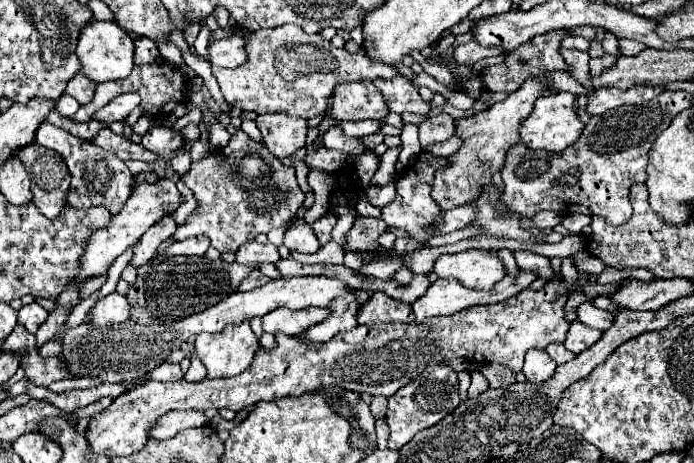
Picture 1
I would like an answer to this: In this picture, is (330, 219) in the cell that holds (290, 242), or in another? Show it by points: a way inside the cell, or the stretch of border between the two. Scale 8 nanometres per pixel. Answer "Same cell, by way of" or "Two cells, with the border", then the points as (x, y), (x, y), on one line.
Two cells, with the border (312, 226), (313, 231), (315, 232), (317, 239), (319, 240), (320, 246)

